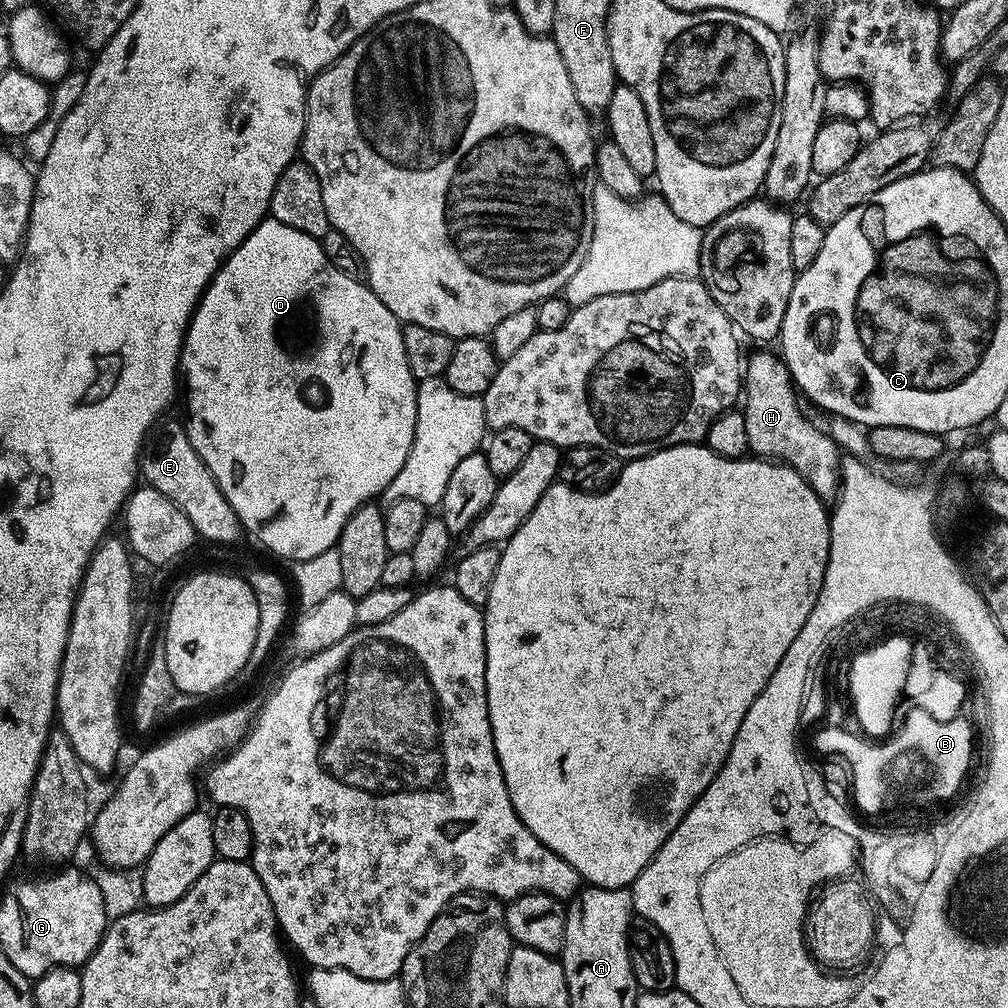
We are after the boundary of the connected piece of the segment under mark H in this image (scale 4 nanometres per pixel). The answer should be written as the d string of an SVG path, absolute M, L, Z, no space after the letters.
M775 351L772 352L754 353L749 360L747 357L742 368L742 388L746 393L742 400L742 411L746 422L746 438L749 449L757 457L771 458L773 461L793 468L812 487L814 494L818 494L820 499L825 502L831 501L840 491L842 453L823 427L815 428L804 417L804 412L800 409L799 402L796 401L798 392L792 383L792 376L788 373L788 368L784 365L783 359Z

